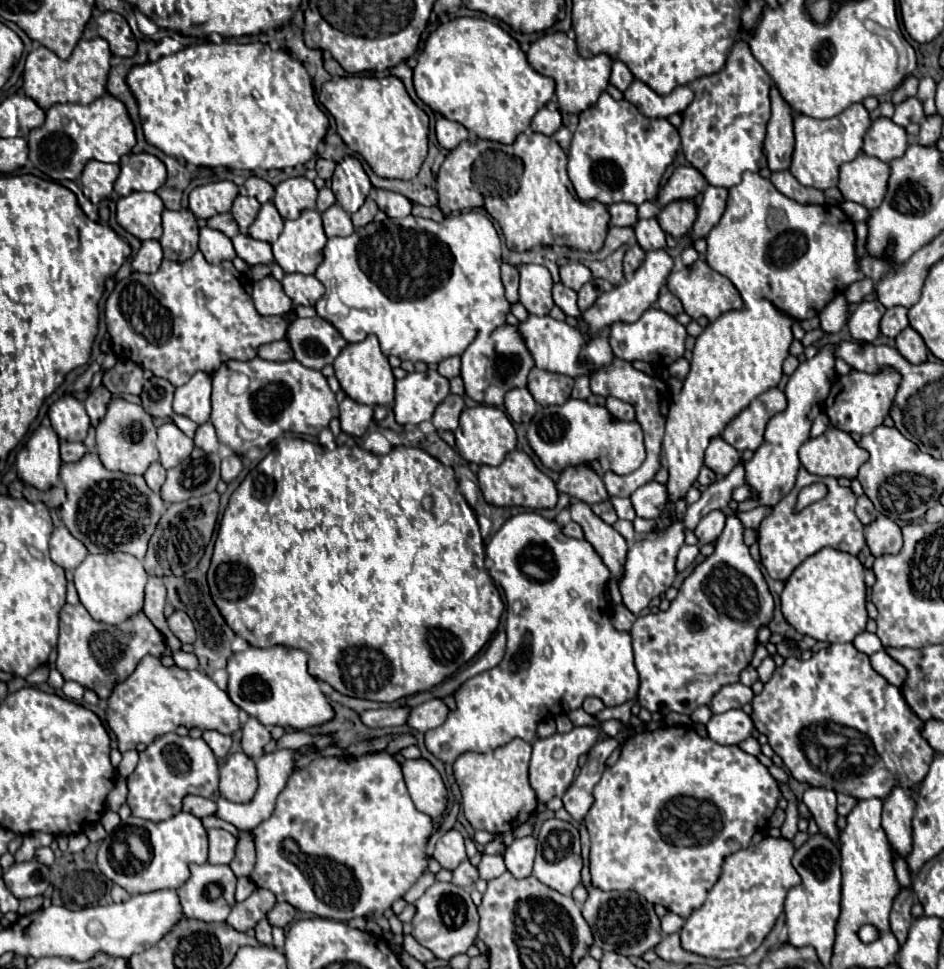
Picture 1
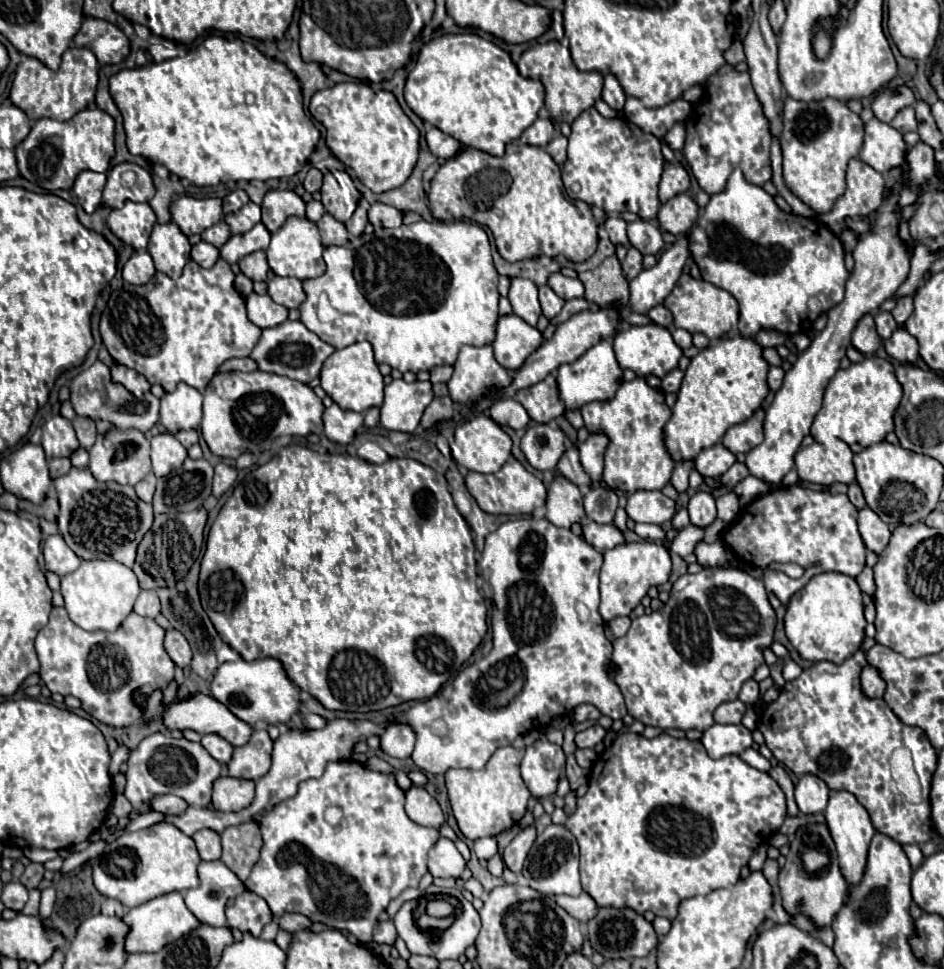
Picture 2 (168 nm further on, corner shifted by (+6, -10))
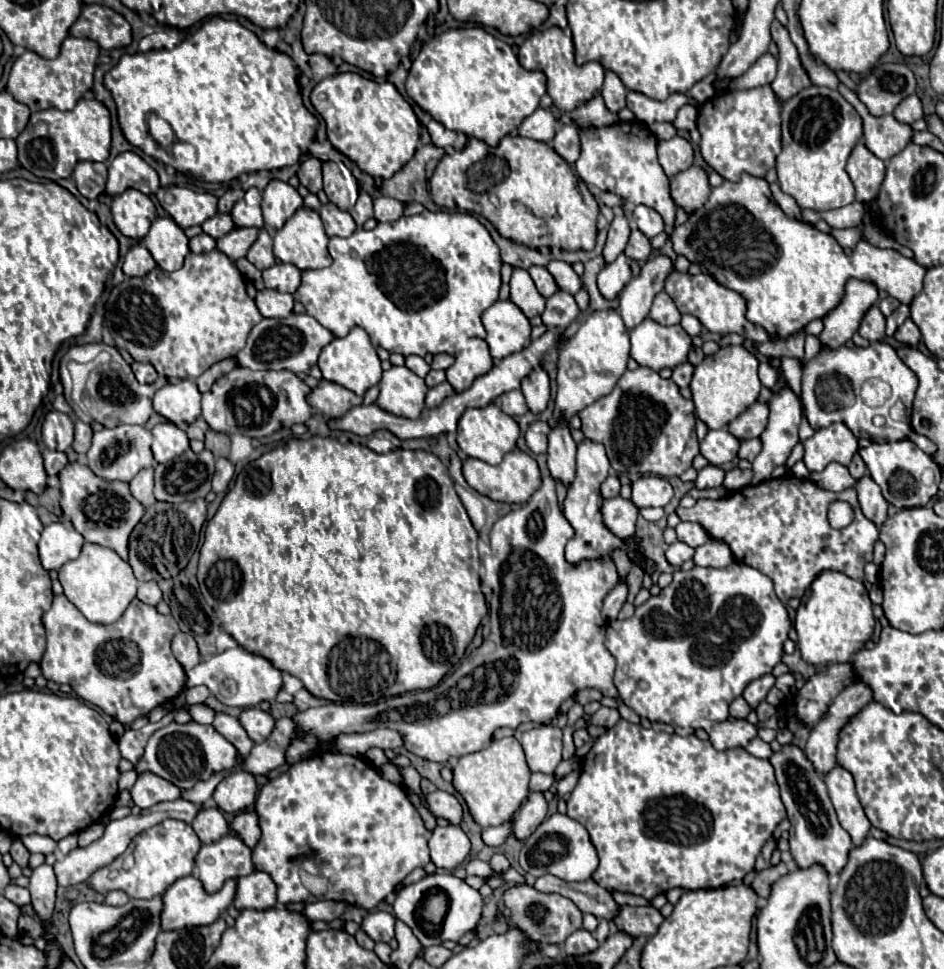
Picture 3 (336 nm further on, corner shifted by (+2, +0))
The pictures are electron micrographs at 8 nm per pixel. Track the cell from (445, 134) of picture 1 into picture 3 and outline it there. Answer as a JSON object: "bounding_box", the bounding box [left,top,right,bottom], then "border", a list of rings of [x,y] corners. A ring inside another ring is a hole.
{"bounding_box":[427,121,457,147],"border":[[[429,121],[429,125],[427,125],[427,131],[429,131],[429,135],[431,135],[431,141],[433,141],[433,145],[435,147],[453,147],[453,143],[455,143],[455,139],[457,139],[457,133],[455,131],[449,131],[449,129],[445,129],[441,123],[437,123],[437,121]]]}

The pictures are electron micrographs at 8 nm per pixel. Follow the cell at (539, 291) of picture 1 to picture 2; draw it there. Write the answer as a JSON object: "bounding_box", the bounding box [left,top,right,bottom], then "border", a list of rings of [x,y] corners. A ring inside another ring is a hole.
{"bounding_box":[509,277,541,327],"border":[[[521,277],[511,279],[509,301],[517,317],[521,317],[533,327],[537,325],[537,319],[541,315],[541,305],[537,297],[537,285],[531,279],[521,279]]]}

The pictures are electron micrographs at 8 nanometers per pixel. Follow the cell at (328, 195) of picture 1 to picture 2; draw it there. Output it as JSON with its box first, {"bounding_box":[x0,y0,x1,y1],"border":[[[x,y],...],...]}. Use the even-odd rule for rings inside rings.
{"bounding_box":[307,201,325,223],"border":[[[309,201],[307,203],[307,219],[309,221],[317,223],[323,217],[323,213],[325,213],[325,207],[323,207],[321,201]]]}

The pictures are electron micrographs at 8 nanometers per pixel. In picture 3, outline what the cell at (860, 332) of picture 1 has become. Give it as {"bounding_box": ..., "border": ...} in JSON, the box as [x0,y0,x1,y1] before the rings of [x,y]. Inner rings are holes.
{"bounding_box":[859,305,885,341],"border":[[[873,305],[859,327],[859,335],[865,337],[867,341],[881,341],[885,337],[885,315],[879,311],[877,305]]]}

